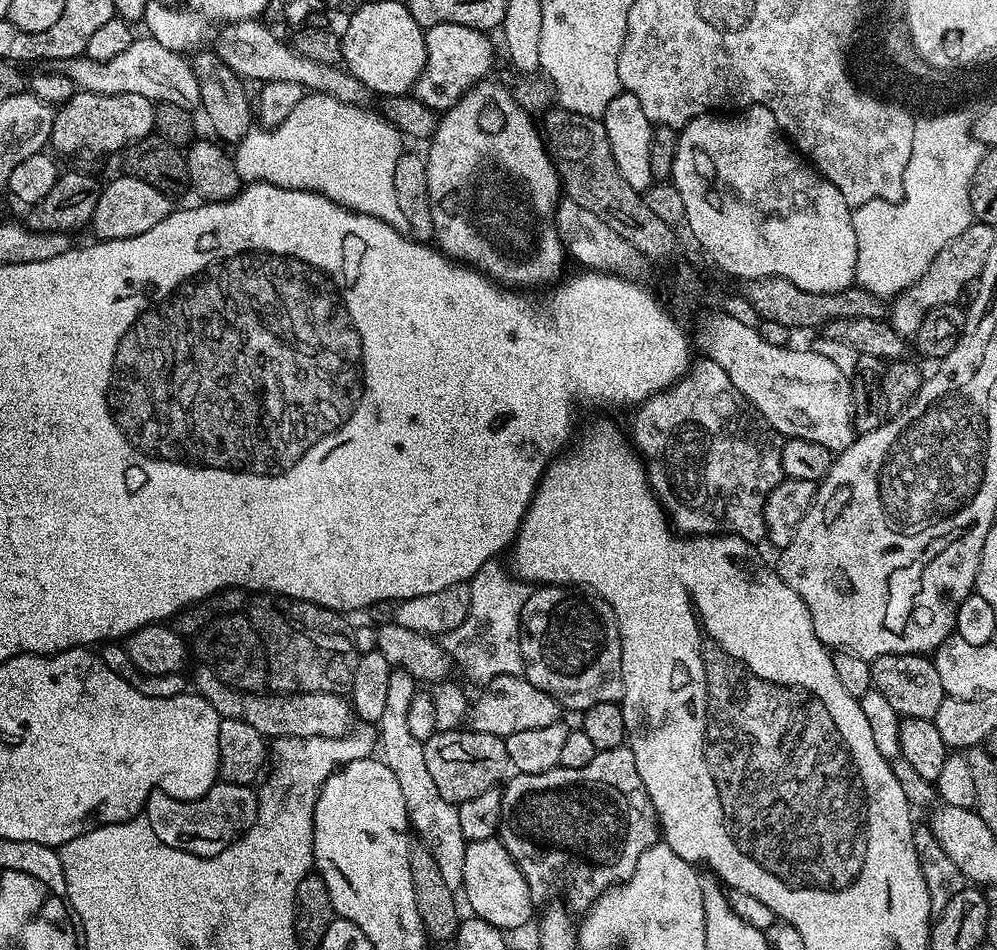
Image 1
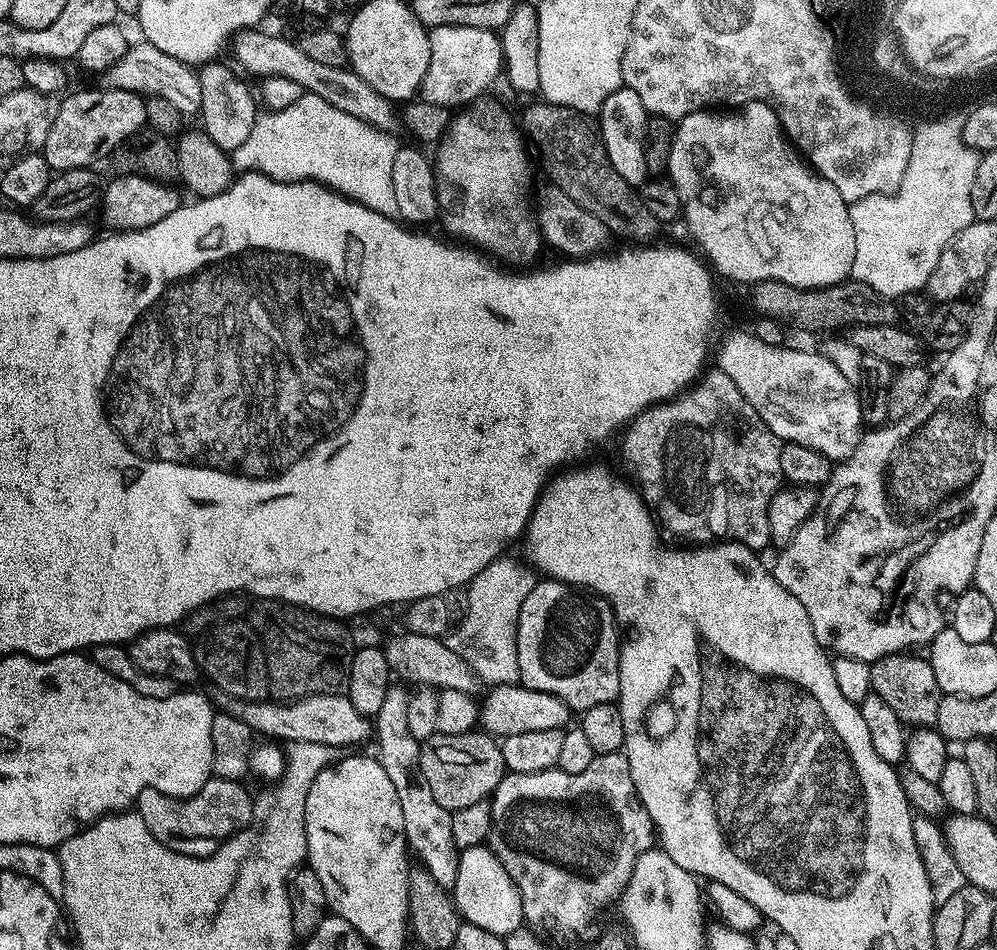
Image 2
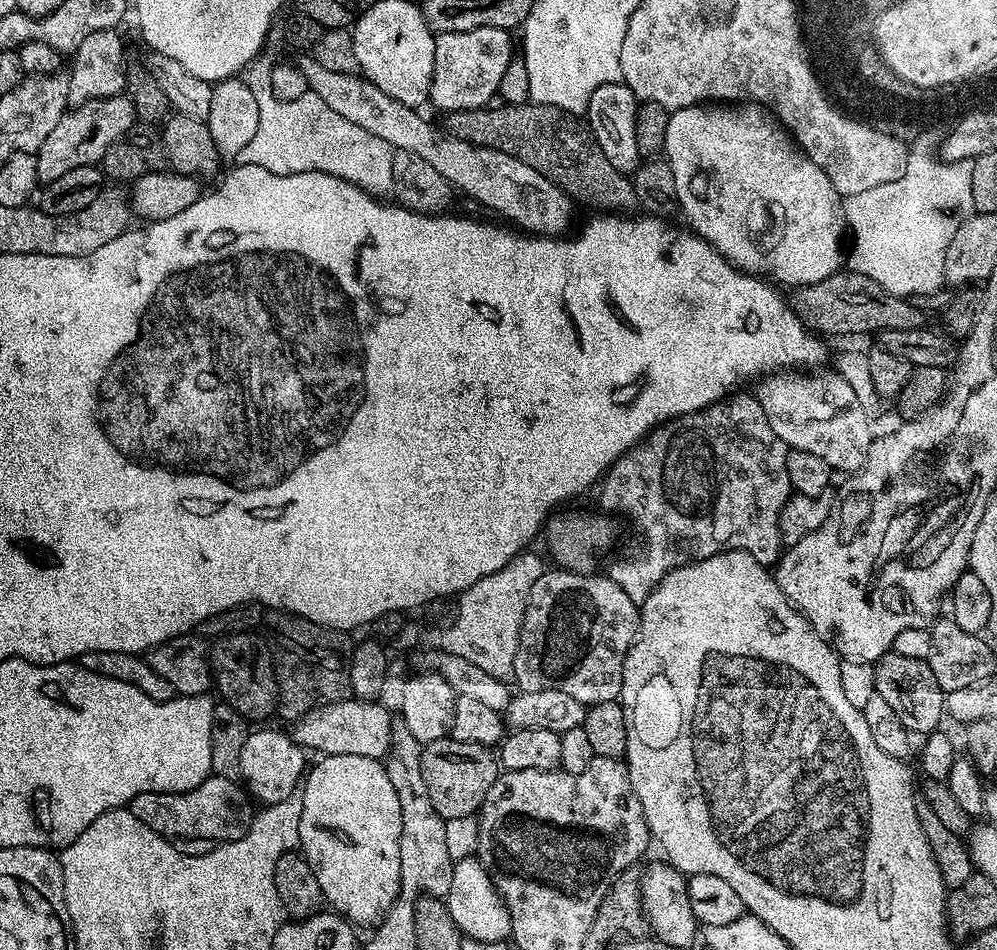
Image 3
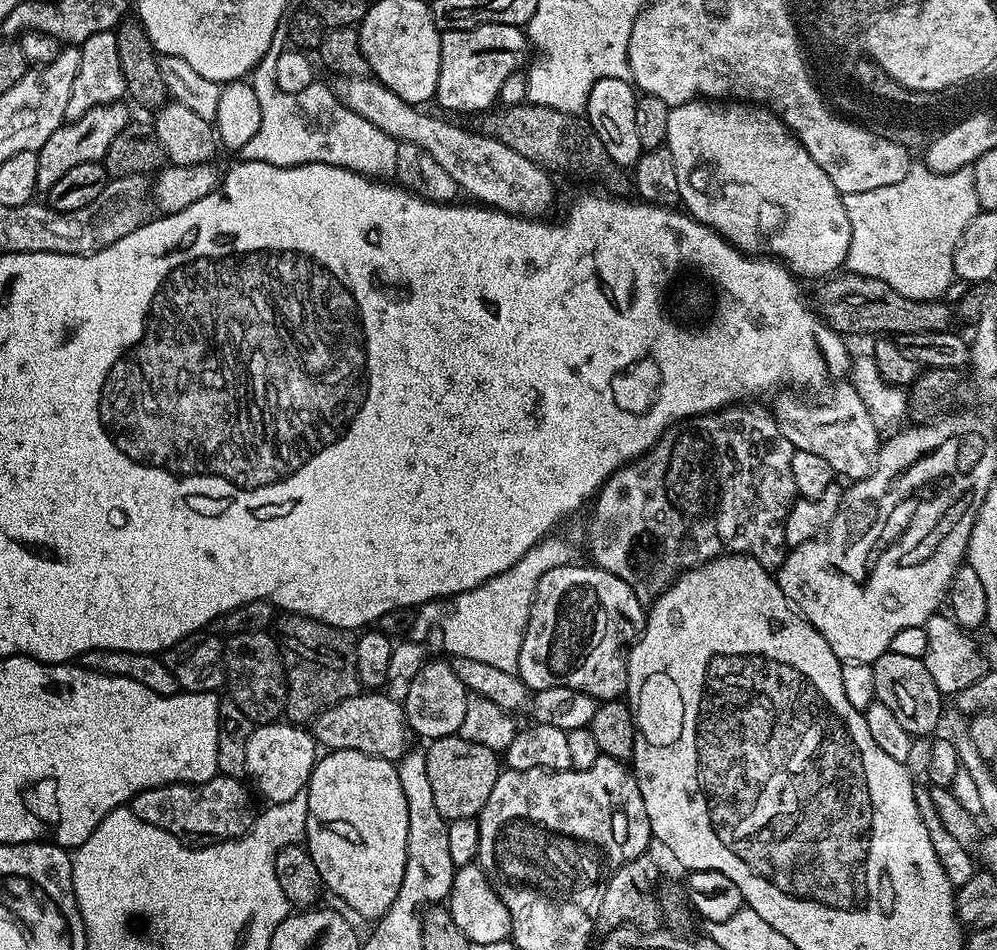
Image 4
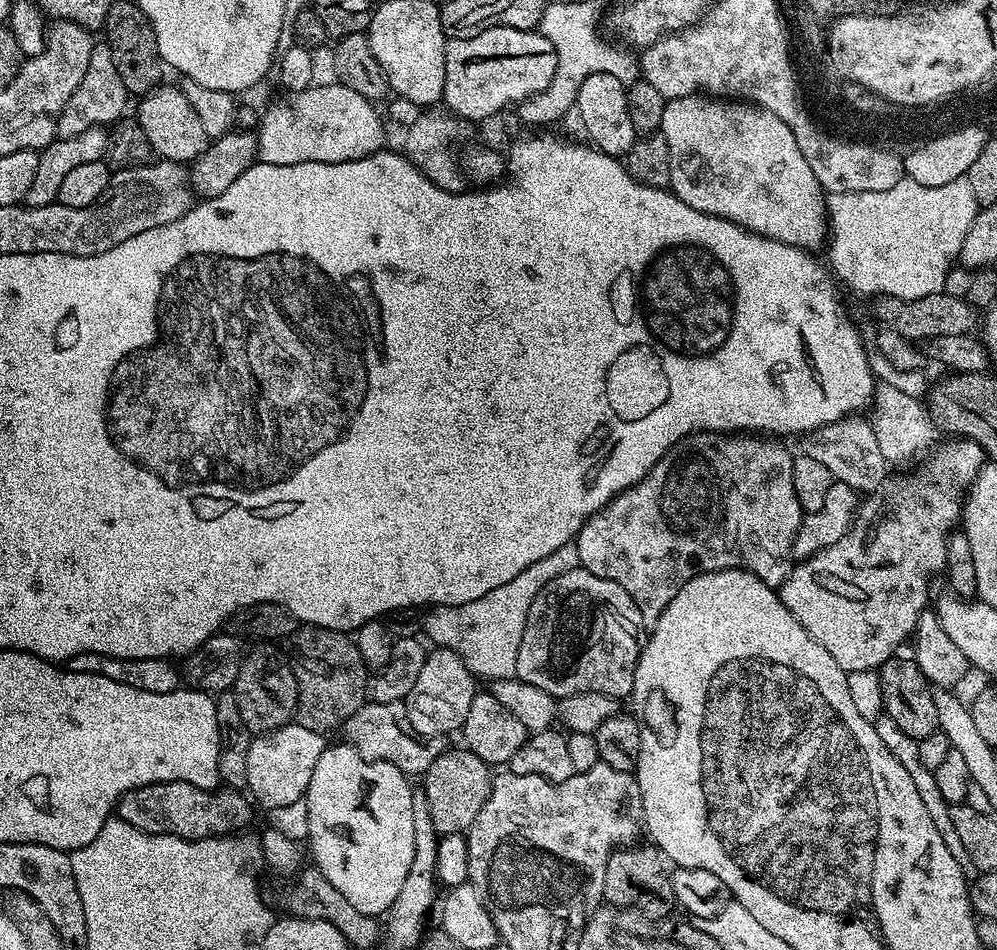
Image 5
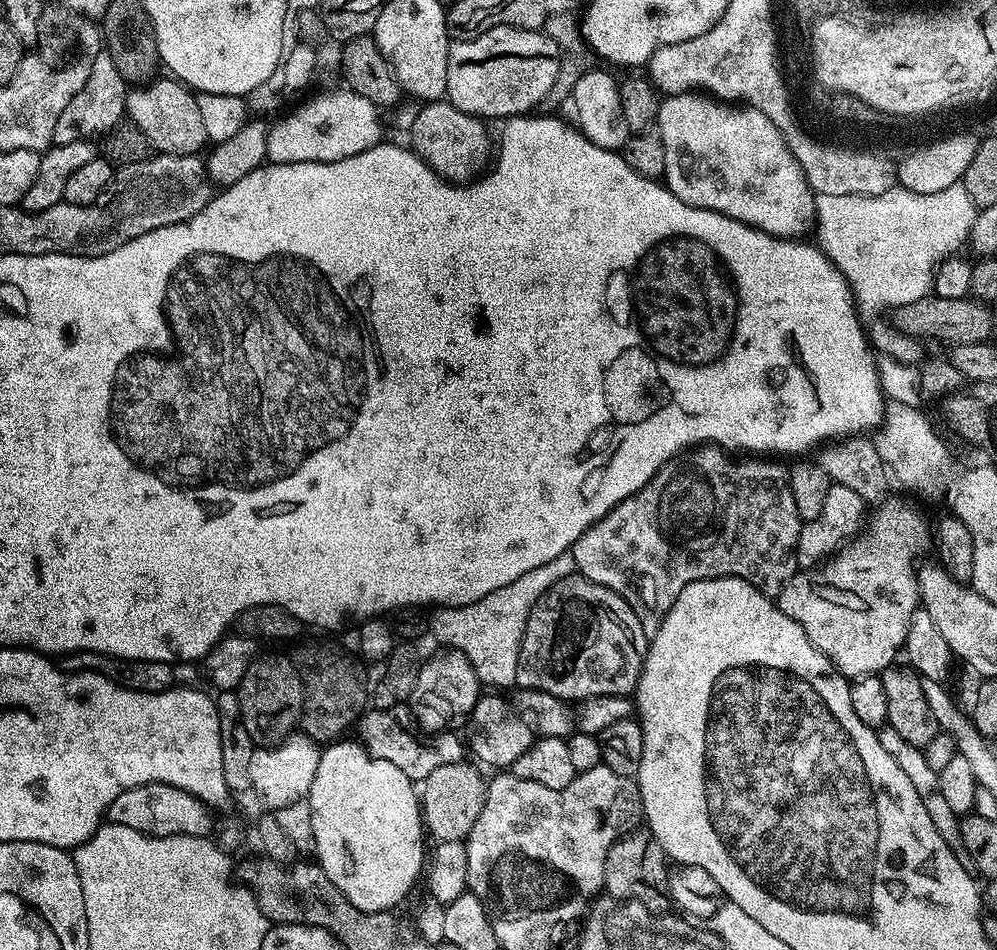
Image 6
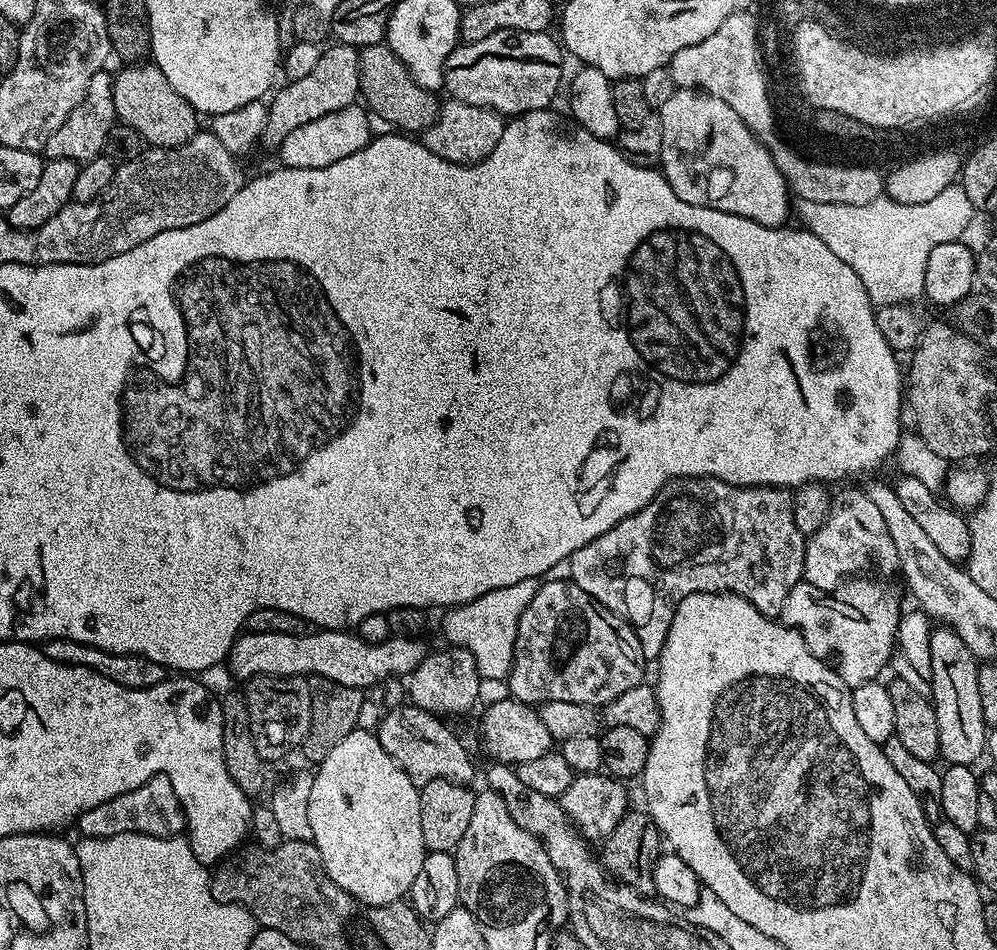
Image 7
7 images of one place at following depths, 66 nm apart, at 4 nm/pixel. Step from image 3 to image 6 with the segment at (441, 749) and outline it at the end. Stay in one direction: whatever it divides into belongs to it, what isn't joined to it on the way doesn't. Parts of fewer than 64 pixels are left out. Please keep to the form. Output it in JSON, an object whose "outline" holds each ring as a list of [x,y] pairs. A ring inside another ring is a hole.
{"outline":[[[468,762],[438,766],[419,785],[418,799],[420,801],[420,819],[424,822],[427,835],[433,841],[459,840],[468,835],[474,818],[484,801],[486,787],[485,777],[480,777]],[[433,836],[433,837],[432,837]]]}

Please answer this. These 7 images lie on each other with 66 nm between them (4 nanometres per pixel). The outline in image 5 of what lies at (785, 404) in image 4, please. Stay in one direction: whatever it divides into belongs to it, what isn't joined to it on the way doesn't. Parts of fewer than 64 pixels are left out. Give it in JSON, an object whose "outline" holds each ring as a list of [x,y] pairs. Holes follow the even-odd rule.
{"outline":[[[853,414],[843,420],[818,428],[815,432],[805,435],[803,455],[814,458],[830,470],[833,481],[850,486],[858,494],[872,494],[885,487],[884,475],[890,470],[881,447],[875,437],[871,423],[867,419]]]}

